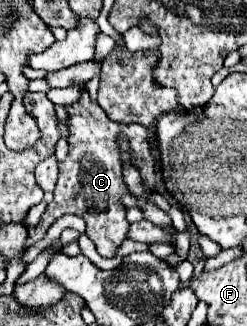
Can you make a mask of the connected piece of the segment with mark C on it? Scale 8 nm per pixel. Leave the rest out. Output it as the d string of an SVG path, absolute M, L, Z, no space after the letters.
M82 90L80 98L66 106L68 112L68 128L70 128L70 152L66 160L58 162L60 174L56 180L54 188L54 200L48 204L46 212L42 214L38 226L28 228L28 248L34 246L38 240L42 240L48 232L48 228L64 214L74 214L80 216L86 222L88 228L88 238L96 244L96 250L104 258L112 258L116 248L126 240L126 230L128 230L128 220L126 220L126 208L120 204L120 196L126 194L126 186L122 186L122 164L120 164L120 150L116 136L122 132L130 140L130 148L134 152L134 160L138 162L142 180L146 182L146 188L154 190L158 172L154 168L154 156L150 150L150 140L148 140L148 130L140 124L132 126L122 126L118 122L112 122L106 112L90 100L88 92Z

